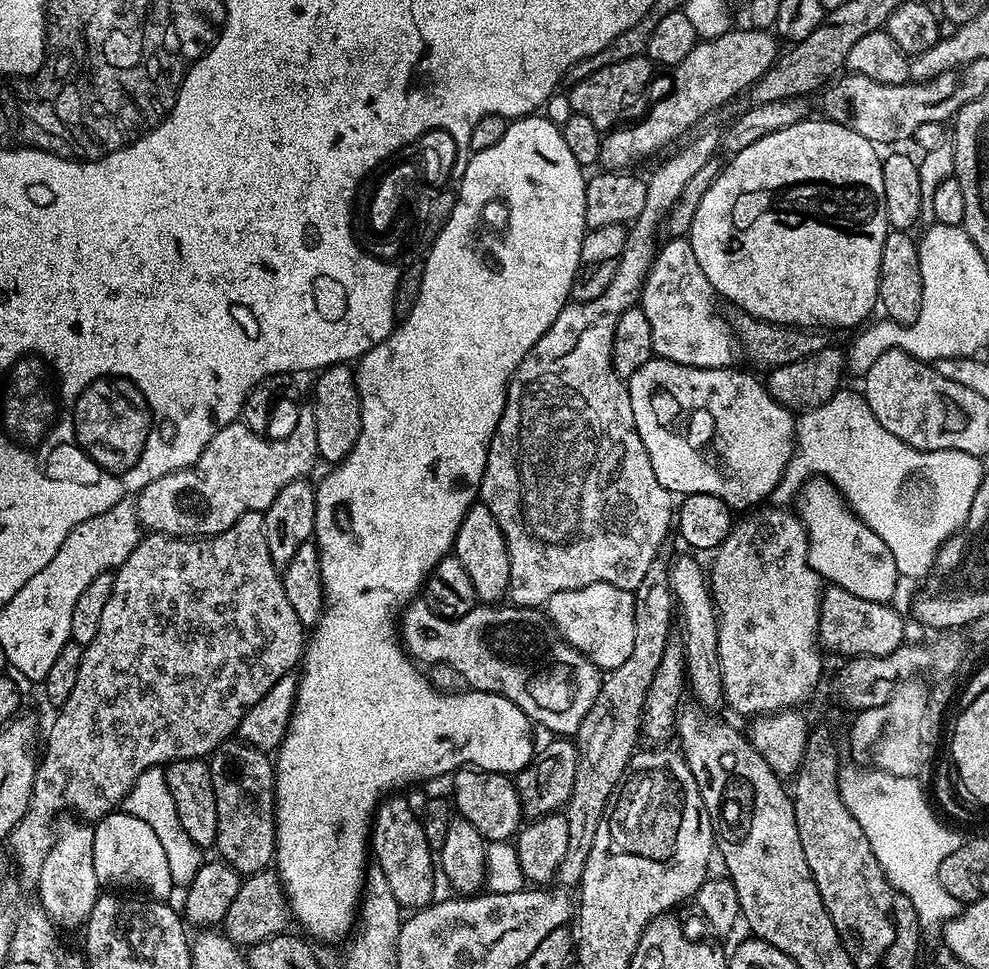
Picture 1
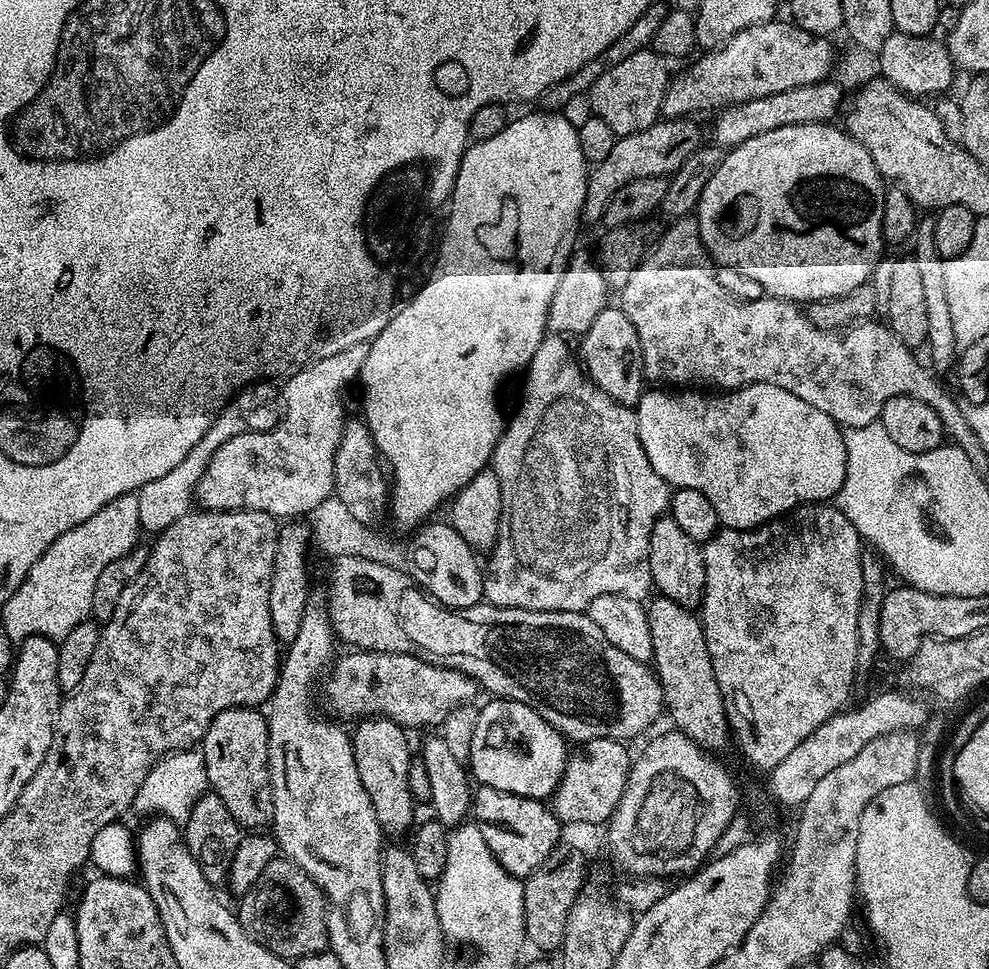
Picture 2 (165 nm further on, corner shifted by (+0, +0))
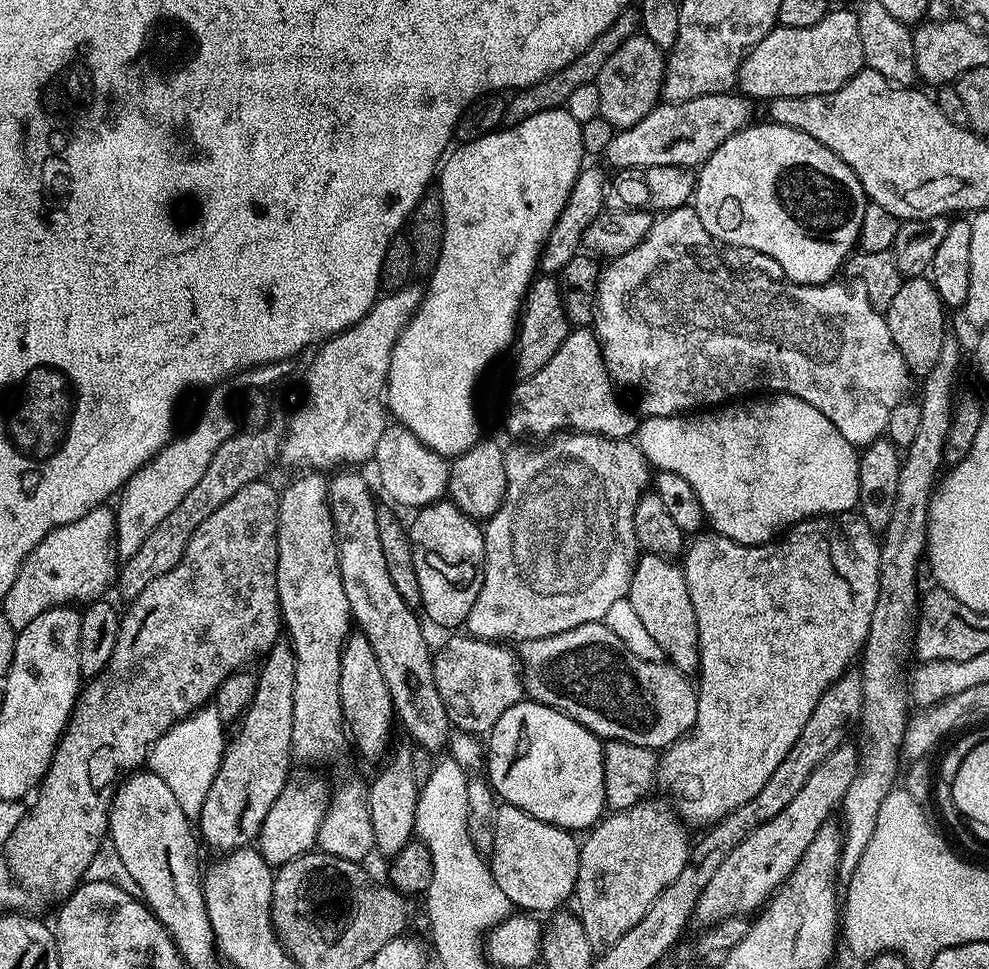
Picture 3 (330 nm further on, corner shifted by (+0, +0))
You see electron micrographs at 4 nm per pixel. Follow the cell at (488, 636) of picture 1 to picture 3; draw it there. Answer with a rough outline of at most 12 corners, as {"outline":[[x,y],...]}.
{"outline":[[602,622],[519,645],[527,699],[663,750],[697,689]]}

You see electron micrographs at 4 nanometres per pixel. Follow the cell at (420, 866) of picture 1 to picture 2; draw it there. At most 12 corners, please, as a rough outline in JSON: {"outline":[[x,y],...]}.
{"outline":[[361,719],[354,766],[380,827],[407,833],[409,733],[392,720]]}

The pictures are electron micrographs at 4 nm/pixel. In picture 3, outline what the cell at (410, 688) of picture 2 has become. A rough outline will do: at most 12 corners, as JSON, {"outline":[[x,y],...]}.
{"outline":[[461,634],[433,655],[453,729],[491,733],[525,695],[517,653]]}

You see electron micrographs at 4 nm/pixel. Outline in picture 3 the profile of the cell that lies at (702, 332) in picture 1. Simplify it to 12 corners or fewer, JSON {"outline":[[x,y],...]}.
{"outline":[[653,219],[594,331],[641,417],[788,393],[855,446],[910,373],[844,284],[707,272]]}

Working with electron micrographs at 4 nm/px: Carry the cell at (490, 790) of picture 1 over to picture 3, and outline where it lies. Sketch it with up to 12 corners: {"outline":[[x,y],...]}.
{"outline":[[497,807],[490,867],[512,905],[573,899],[569,829]]}

